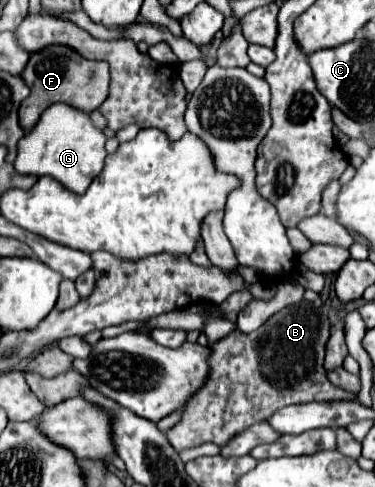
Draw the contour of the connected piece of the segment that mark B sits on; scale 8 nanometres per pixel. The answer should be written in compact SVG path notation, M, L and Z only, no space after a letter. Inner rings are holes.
M301 301L297 305L289 305L277 311L269 321L265 321L261 329L249 335L235 329L227 337L219 339L217 343L211 345L211 355L207 359L209 373L203 387L187 401L181 421L165 433L169 443L175 447L175 451L197 447L201 443L215 443L221 447L231 439L231 435L241 433L241 429L247 429L253 423L265 421L283 405L309 403L309 401L355 401L357 395L335 387L333 383L329 383L325 375L323 359L325 359L327 339L329 339L327 315L321 313L321 309L313 307L313 303L309 301ZM265 333L271 333L273 339L265 339Z

